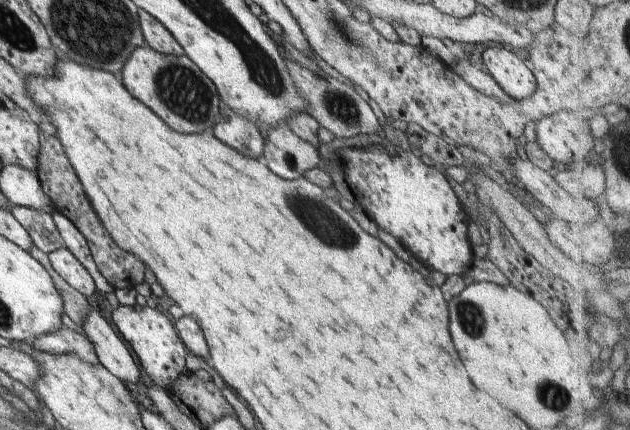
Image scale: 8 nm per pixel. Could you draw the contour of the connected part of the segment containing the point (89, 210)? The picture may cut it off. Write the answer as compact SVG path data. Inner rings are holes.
M40 133L40 150L36 174L43 191L53 200L56 211L63 214L87 240L95 265L101 275L109 282L109 285L116 290L133 289L143 283L146 265L137 256L122 250L113 242L113 238L109 236L109 232L105 230L105 226L101 224L99 216L93 210L93 206L91 206L91 202L89 202L89 198L87 198L87 194L82 188L81 180L79 180L79 176L69 163L69 158L65 156L65 150L63 150L57 136Z

